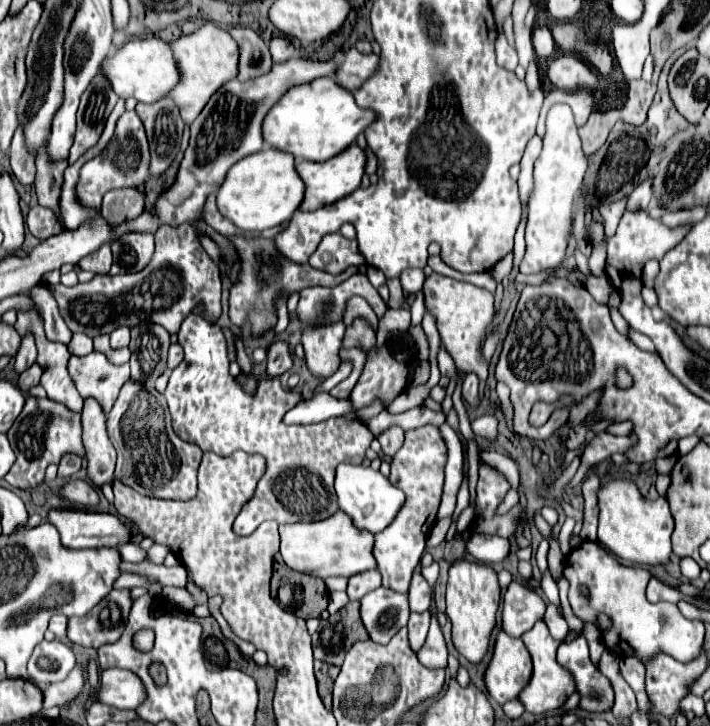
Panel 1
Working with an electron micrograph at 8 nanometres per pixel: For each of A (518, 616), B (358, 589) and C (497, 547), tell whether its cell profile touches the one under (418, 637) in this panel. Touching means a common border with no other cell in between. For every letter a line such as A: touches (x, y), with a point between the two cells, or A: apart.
A: apart
B: apart
C: apart

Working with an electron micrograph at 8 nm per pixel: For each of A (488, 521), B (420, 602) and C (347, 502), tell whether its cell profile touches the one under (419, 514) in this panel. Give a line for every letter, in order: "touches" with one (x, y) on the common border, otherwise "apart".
A: apart
B: touches (411, 580)
C: touches (400, 509)

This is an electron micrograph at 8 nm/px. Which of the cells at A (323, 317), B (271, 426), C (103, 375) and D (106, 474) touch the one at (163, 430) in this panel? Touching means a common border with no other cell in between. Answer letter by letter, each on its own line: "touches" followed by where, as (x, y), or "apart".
A: apart
B: touches (174, 429)
C: touches (117, 396)
D: touches (112, 444)

